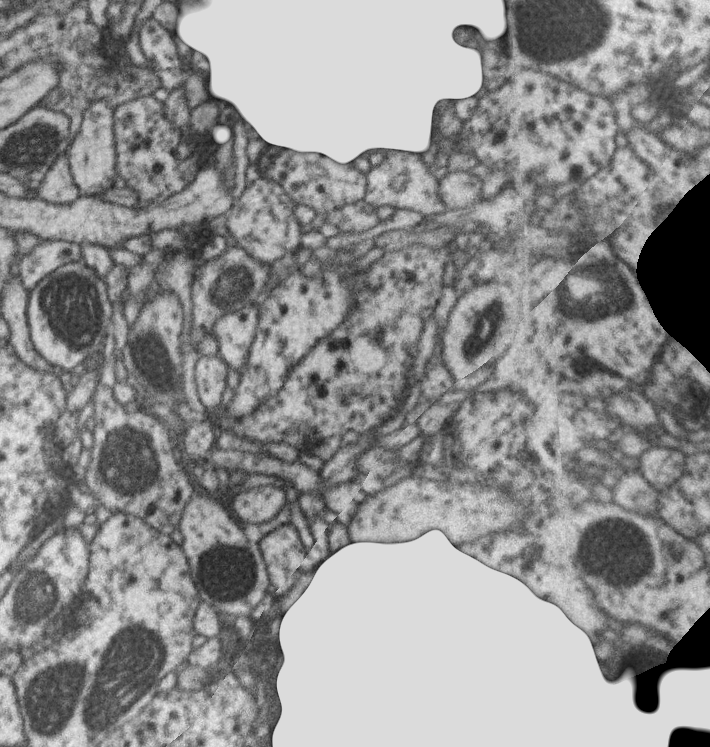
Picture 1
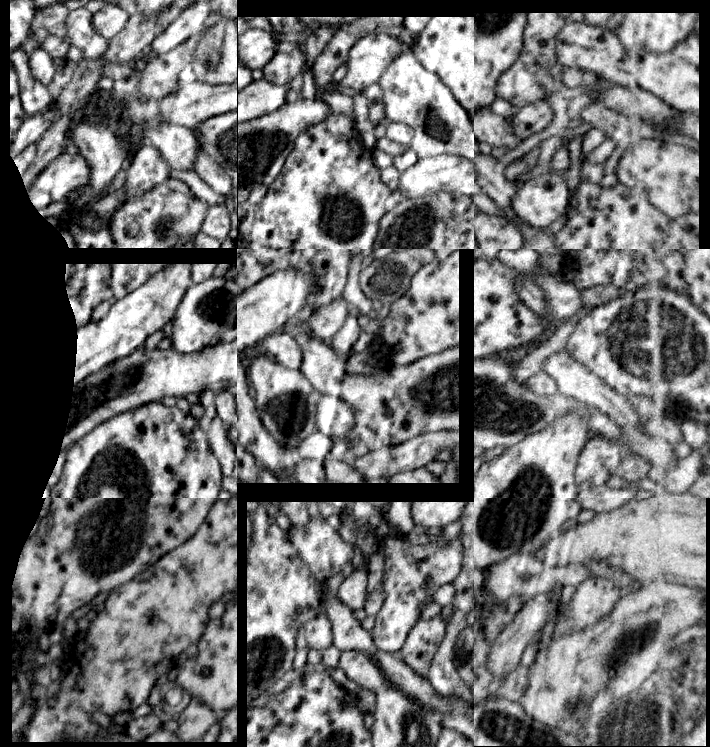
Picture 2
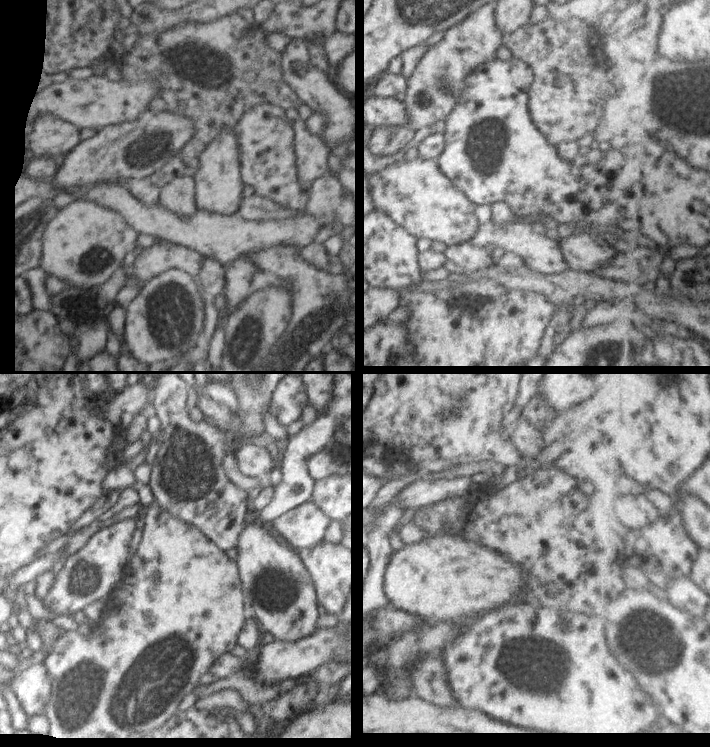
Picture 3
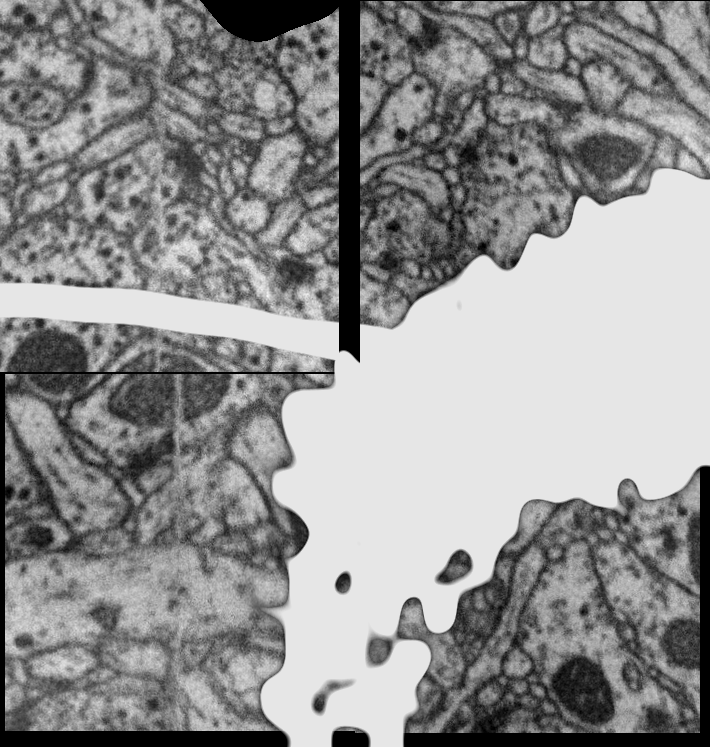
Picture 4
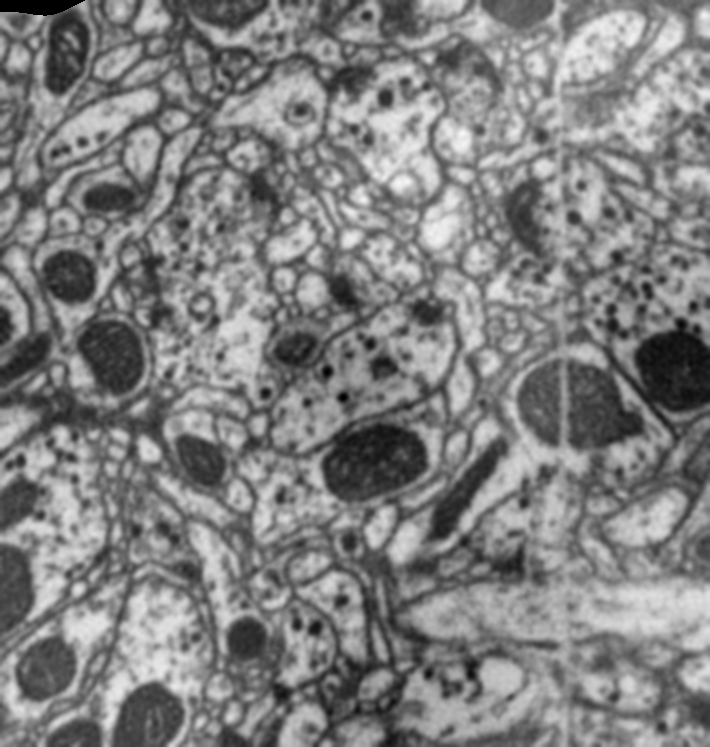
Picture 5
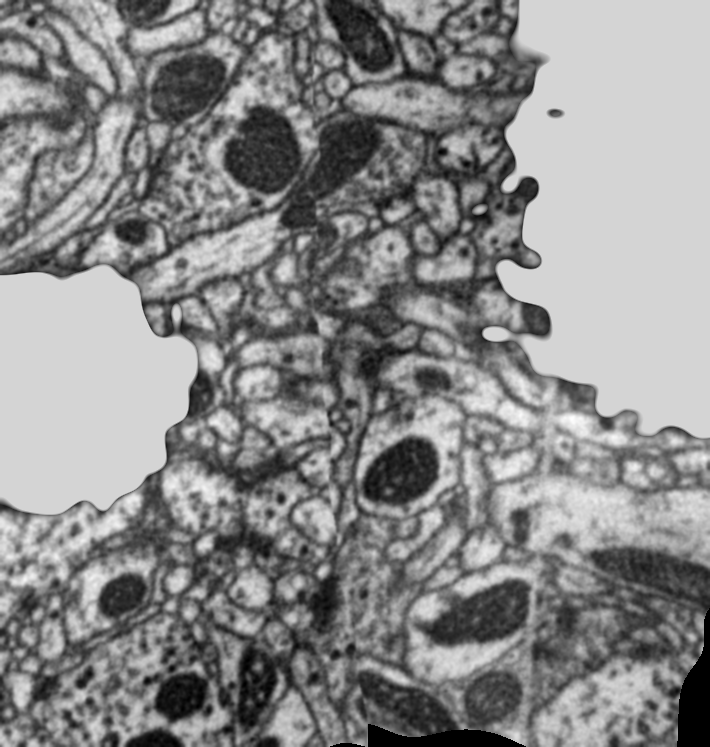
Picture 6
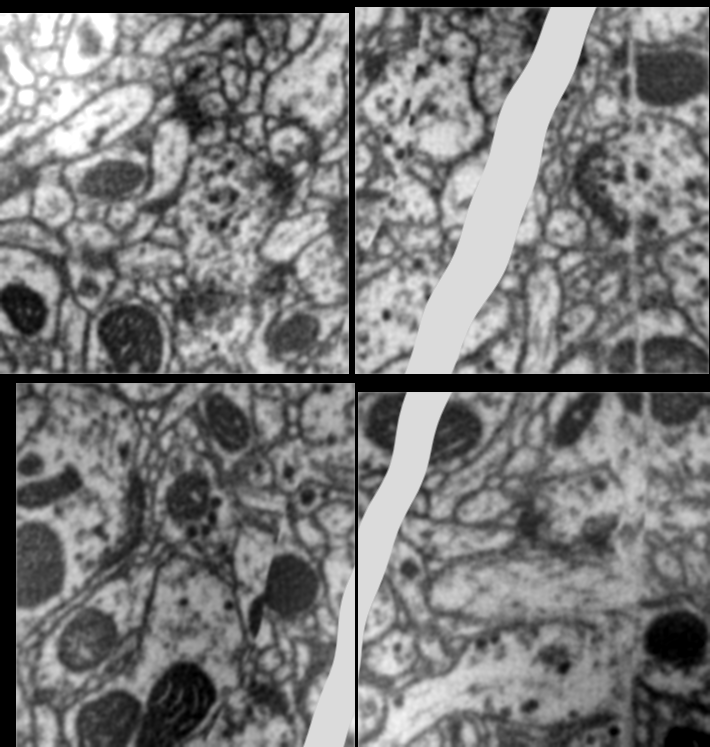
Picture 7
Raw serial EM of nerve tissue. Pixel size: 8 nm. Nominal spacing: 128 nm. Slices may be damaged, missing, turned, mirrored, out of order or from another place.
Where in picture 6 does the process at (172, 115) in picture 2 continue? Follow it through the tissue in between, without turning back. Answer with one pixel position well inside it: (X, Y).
(190, 30)

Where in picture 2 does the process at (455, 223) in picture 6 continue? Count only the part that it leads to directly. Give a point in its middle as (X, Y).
(494, 236)

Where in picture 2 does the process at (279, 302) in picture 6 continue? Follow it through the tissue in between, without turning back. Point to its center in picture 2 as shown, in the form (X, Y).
(326, 322)

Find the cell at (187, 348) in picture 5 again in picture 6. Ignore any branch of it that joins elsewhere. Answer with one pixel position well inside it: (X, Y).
(246, 158)

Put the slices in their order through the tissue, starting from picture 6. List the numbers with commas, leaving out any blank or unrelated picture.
6, 2, 4, 5, 7, 1, 3

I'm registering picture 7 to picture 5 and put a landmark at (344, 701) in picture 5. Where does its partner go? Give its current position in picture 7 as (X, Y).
(404, 670)

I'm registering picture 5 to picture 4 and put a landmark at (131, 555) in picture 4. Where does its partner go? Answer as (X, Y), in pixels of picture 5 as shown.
(612, 571)

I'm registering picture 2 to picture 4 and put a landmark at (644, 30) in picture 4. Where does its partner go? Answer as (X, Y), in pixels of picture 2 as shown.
(191, 32)

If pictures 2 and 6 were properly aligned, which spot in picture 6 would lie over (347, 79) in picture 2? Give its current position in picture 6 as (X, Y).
(289, 22)

